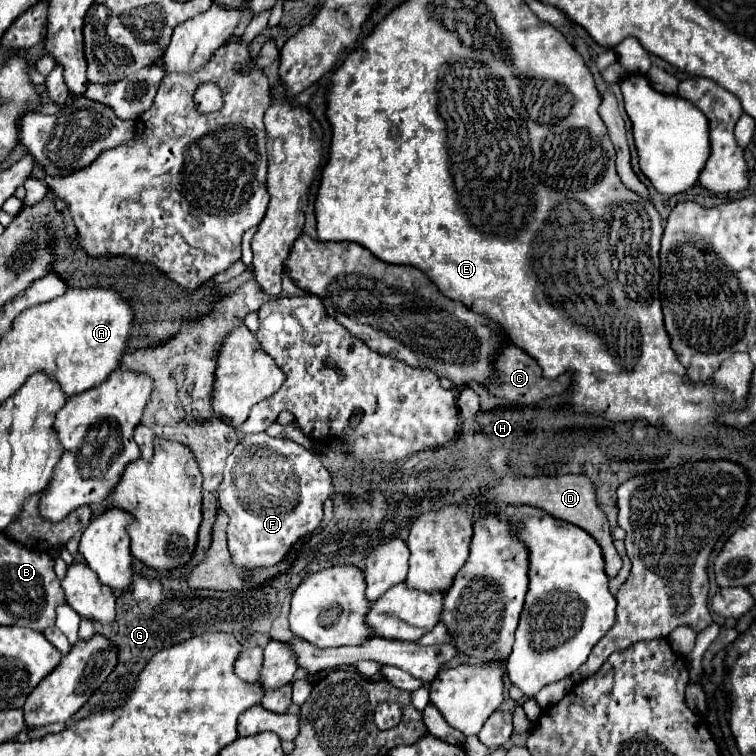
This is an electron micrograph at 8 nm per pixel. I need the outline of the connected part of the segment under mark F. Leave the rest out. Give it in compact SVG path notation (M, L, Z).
M266 433L244 437L226 461L218 505L228 513L228 549L240 569L278 565L294 543L310 537L322 523L324 501L332 493L330 473L308 449Z

